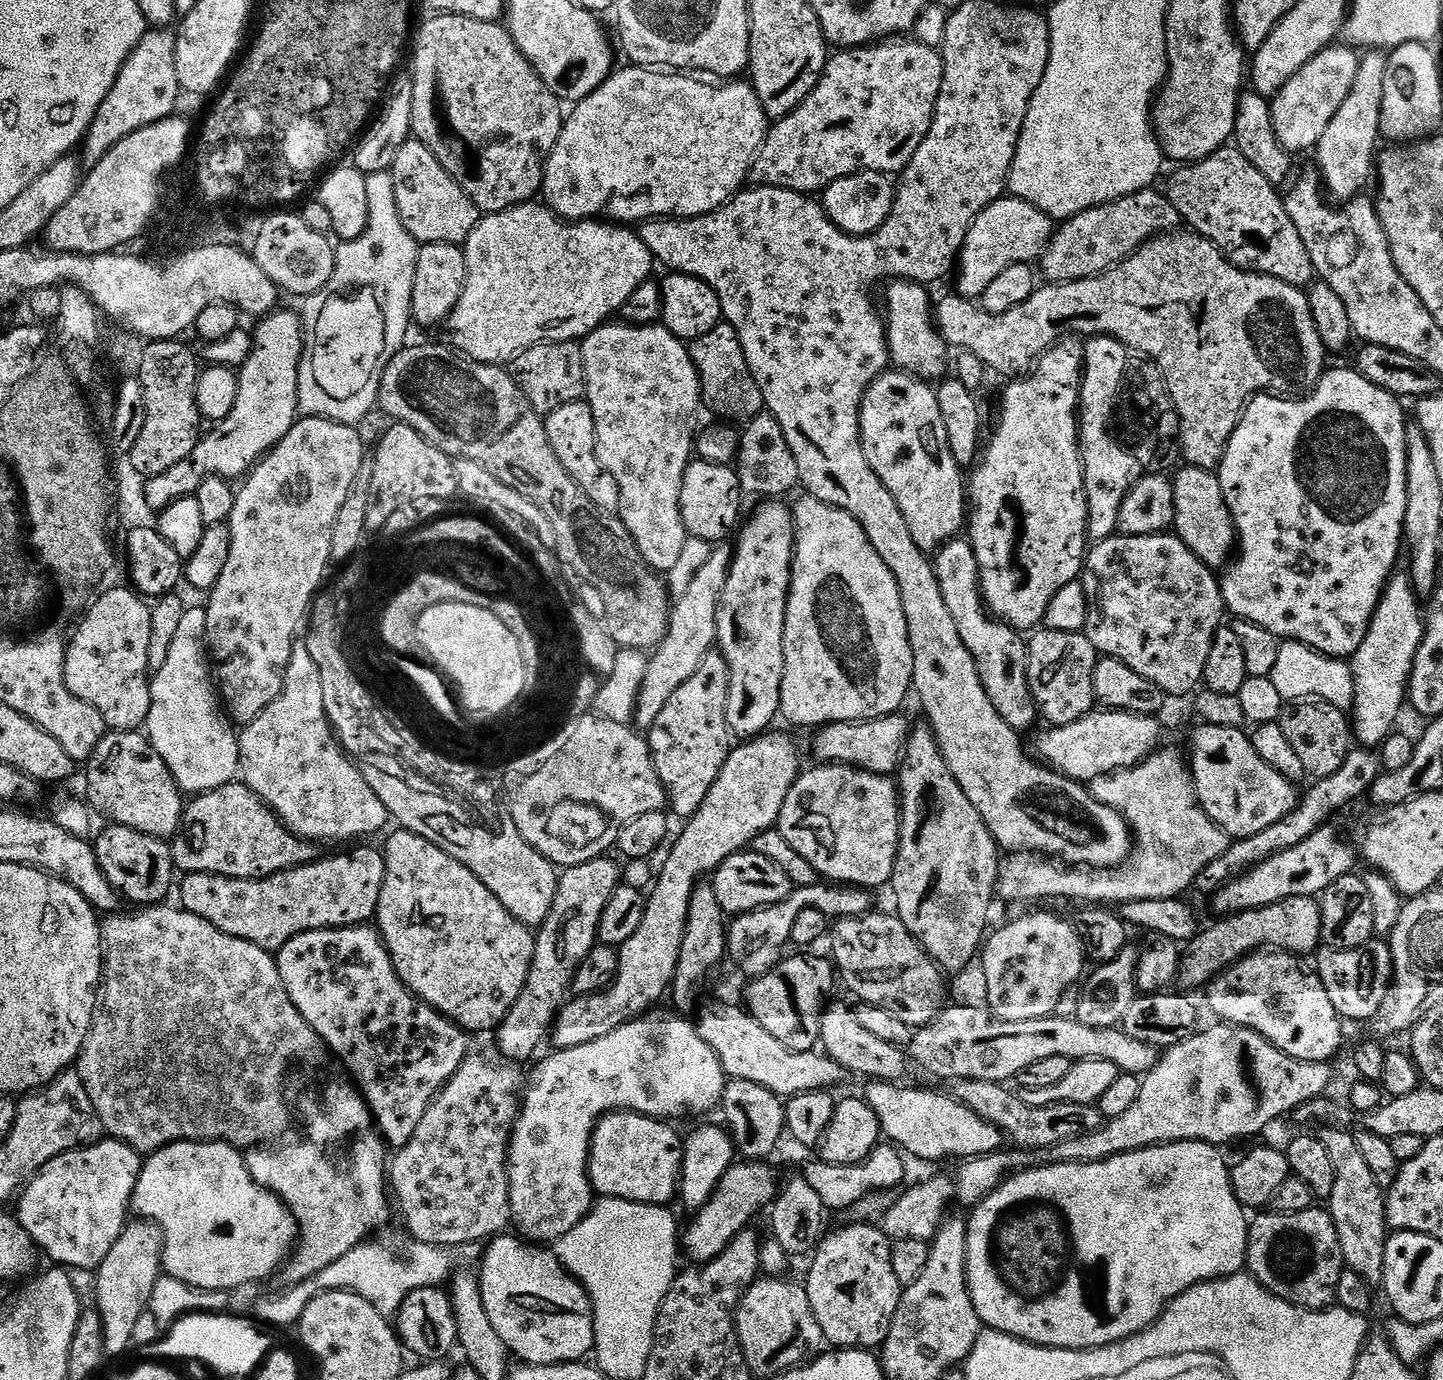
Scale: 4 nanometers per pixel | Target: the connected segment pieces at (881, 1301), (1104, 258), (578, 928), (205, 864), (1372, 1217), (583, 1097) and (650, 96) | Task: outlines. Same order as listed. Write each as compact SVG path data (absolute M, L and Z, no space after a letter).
M848 1224L831 1232L821 1239L811 1257L812 1269L806 1279L810 1310L814 1310L825 1341L833 1349L879 1349L888 1336L902 1291L894 1266L890 1266L893 1241L883 1227L872 1224Z
M1155 187L1143 188L1121 200L1115 200L1102 206L1094 206L1090 210L1082 210L1077 216L1063 221L1053 231L1052 241L1045 246L1044 254L1038 261L1038 268L1043 279L1049 284L1069 284L1075 280L1085 280L1091 276L1101 276L1103 272L1108 272L1114 265L1120 264L1128 256L1133 256L1153 236L1168 234L1179 229L1182 221L1178 210L1174 210L1174 206L1163 191L1156 191Z
M603 856L559 875L551 909L535 933L534 958L522 994L494 1032L499 1055L505 1059L525 1062L546 1044L557 1014L569 999L580 963L597 947L602 911L622 882L621 867L610 859Z
M242 780L197 795L185 807L180 831L172 840L172 860L184 874L212 873L235 880L261 880L321 859L317 841L296 836Z
M1336 1128L1319 1129L1318 1135L1322 1146L1326 1146L1326 1154L1330 1154L1330 1162L1334 1162L1334 1190L1327 1197L1326 1208L1338 1230L1344 1267L1348 1270L1383 1269L1386 1233L1389 1231L1384 1213L1385 1189L1381 1188L1375 1174L1370 1171L1370 1165L1363 1160L1355 1135L1347 1136Z
M649 1010L642 1016L627 1020L618 1030L610 1030L606 1038L594 1038L594 1042L586 1042L586 1046L574 1046L553 1051L533 1072L526 1076L526 1087L522 1093L520 1116L516 1120L516 1128L512 1131L512 1144L508 1148L508 1185L510 1186L510 1210L512 1211L512 1224L518 1229L521 1237L532 1242L555 1242L563 1235L569 1234L574 1226L586 1218L594 1205L594 1189L592 1180L588 1177L588 1153L592 1150L592 1135L600 1117L609 1112L636 1112L639 1116L651 1116L654 1120L671 1121L671 1116L680 1116L683 1112L708 1112L715 1109L724 1098L726 1077L720 1059L714 1050L700 1037L700 1029L695 1023L683 1020L680 1016L663 1016L660 1010Z
M648 66L627 67L621 72L620 69L613 71L608 80L602 82L602 86L598 86L598 90L594 90L594 94L579 101L573 107L576 109L572 113L570 111L567 113L564 129L560 132L554 150L548 156L547 164L544 165L543 203L551 208L560 219L569 222L596 220L597 218L607 218L612 222L632 222L628 220L647 222L657 218L701 216L707 212L713 212L715 208L721 208L745 187L752 171L752 164L764 144L764 137L767 136L770 127L769 118L764 113L762 102L752 89L751 83L744 81L743 84L743 79L740 78L733 79L731 82L709 82L707 79L697 78L692 74L673 74L668 70L653 70Z

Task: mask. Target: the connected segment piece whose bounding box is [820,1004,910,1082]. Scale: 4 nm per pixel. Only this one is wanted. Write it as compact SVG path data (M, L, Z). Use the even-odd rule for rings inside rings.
M832 1004L820 1016L820 1040L823 1051L834 1062L844 1067L845 1073L856 1076L869 1076L872 1082L900 1082L910 1069L910 1056L907 1051L865 1030L858 1022L855 1011L844 1004Z

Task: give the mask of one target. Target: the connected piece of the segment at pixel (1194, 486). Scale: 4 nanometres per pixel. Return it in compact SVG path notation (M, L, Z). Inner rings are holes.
M1184 466L1175 473L1172 489L1176 511L1175 535L1180 537L1181 542L1206 567L1213 570L1223 569L1233 559L1238 541L1232 515L1226 506L1226 498L1222 494L1219 475L1206 468Z

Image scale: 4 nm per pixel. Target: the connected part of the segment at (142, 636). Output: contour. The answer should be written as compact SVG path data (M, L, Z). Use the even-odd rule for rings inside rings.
M131 587L112 588L105 596L100 594L93 599L80 622L80 629L73 634L72 641L70 639L67 641L63 658L64 677L70 694L82 698L82 702L90 702L90 706L94 706L94 710L102 714L111 731L135 732L143 729L151 706L149 671L146 662L152 633L151 607Z

